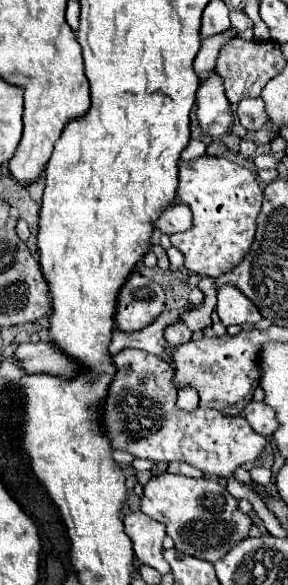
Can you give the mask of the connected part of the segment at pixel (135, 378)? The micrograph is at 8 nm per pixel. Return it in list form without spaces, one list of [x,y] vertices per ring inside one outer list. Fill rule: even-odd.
[[[123,349],[113,357],[117,365],[117,375],[111,383],[109,389],[109,399],[105,405],[105,429],[107,435],[113,439],[113,449],[123,449],[127,453],[133,453],[135,457],[147,457],[153,459],[155,463],[159,461],[185,461],[197,469],[201,469],[207,475],[217,475],[217,477],[231,477],[233,471],[247,463],[253,461],[263,447],[269,443],[267,437],[255,433],[247,421],[241,415],[225,415],[217,409],[207,409],[207,407],[197,407],[195,411],[183,411],[177,407],[177,387],[173,383],[175,379],[175,369],[171,363],[163,361],[157,355],[151,355],[147,351],[139,349]]]

